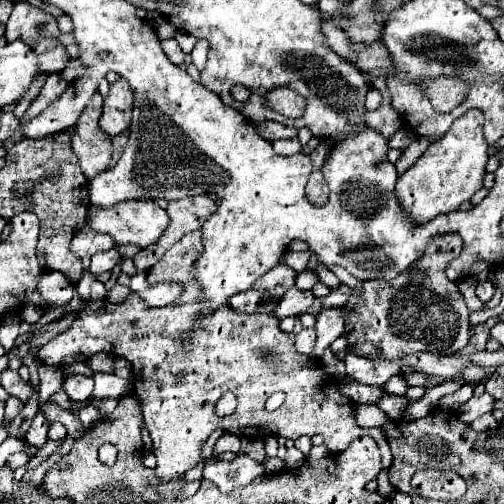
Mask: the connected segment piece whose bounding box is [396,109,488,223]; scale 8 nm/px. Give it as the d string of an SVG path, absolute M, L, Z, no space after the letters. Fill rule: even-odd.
M466 111L446 133L446 137L434 141L426 153L404 173L396 183L396 197L402 209L418 223L426 223L440 213L450 213L460 207L462 201L482 189L488 163L488 143L482 133L484 117L482 111Z

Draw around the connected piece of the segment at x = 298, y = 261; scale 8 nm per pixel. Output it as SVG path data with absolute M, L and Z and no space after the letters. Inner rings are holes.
M290 251L290 253L286 253L286 261L284 261L284 263L286 263L288 267L292 267L296 273L302 273L302 271L306 271L308 259L310 259L310 251L306 251L306 253Z

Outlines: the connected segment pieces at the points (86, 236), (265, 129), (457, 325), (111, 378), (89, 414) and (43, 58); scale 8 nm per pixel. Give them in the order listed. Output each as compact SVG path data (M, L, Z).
M78 231L72 239L72 245L70 245L70 251L84 259L84 257L92 257L100 251L108 251L114 247L114 241L112 237L106 237L104 233L90 233L90 231Z
M264 121L262 125L256 125L260 129L260 135L266 137L268 141L276 141L276 139L290 139L298 135L296 129L286 127L282 123L274 123L274 121Z
M456 233L436 237L426 249L426 257L418 261L418 269L424 269L426 277L410 277L410 273L398 275L394 281L364 281L362 287L352 289L350 301L342 307L346 317L344 337L352 353L366 359L402 359L412 353L428 351L436 355L452 355L466 347L468 317L470 311L464 303L454 281L444 273L444 267L462 251L462 239Z
M94 373L94 381L96 381L96 387L94 387L92 397L96 399L110 399L110 397L122 399L128 387L128 381L112 373Z
M88 403L86 407L80 407L80 409L76 411L76 415L80 417L84 429L90 429L92 425L96 425L96 423L102 419L102 417L100 417L100 411L98 411L92 403Z
M58 39L38 41L34 51L38 53L44 73L62 73L70 63L70 55L66 53L66 49L62 47L62 43Z

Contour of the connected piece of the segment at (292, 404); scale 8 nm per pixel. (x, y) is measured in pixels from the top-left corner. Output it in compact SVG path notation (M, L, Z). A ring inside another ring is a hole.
M202 229L188 233L182 237L174 247L166 251L166 255L148 271L148 281L182 281L184 291L172 307L162 309L150 309L144 305L144 301L138 295L130 295L124 303L110 303L108 299L100 301L88 301L86 309L76 317L72 327L58 337L54 337L50 343L40 347L38 357L44 365L66 365L66 363L86 363L92 355L98 351L108 353L112 357L124 357L134 367L134 397L140 401L142 415L146 421L146 427L152 437L152 453L156 455L156 477L160 481L172 481L172 479L184 479L184 473L192 467L196 467L202 461L202 445L210 437L210 433L216 427L222 427L226 433L238 435L242 439L264 439L272 435L280 435L286 439L298 439L302 435L322 435L324 445L332 453L344 451L354 437L372 435L382 451L382 467L392 465L392 453L388 439L382 429L364 429L356 423L356 403L350 401L346 395L338 389L338 379L328 375L324 371L324 365L318 361L314 363L312 357L302 355L294 347L294 333L284 333L280 329L280 319L276 315L246 315L236 313L228 303L218 306L216 309L206 309L201 305L199 285L194 277L194 263L198 261L202 253ZM204 312L196 329L192 329L192 321ZM282 391L285 393L284 403L276 411L266 411L264 403L266 399ZM226 393L234 393L238 399L238 407L228 417L218 417L214 407L218 399Z

